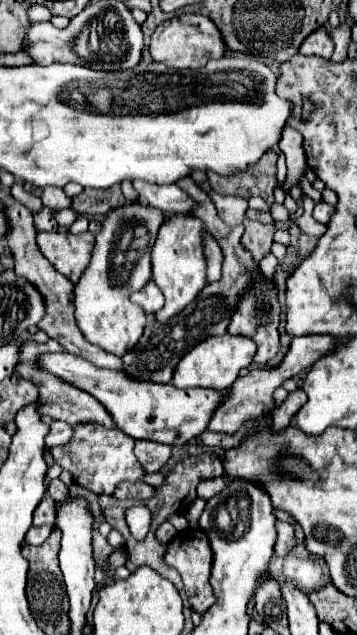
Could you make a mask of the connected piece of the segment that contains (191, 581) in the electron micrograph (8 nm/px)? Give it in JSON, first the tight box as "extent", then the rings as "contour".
{"extent":[165,527,215,613],"contour":[[[189,527],[189,529],[177,533],[173,537],[173,541],[167,545],[165,561],[167,561],[167,565],[175,567],[181,573],[191,607],[197,613],[205,613],[215,603],[215,595],[213,595],[211,583],[209,583],[211,565],[213,565],[213,553],[211,553],[211,547],[209,547],[209,537],[201,529],[197,529],[197,527]]]}

